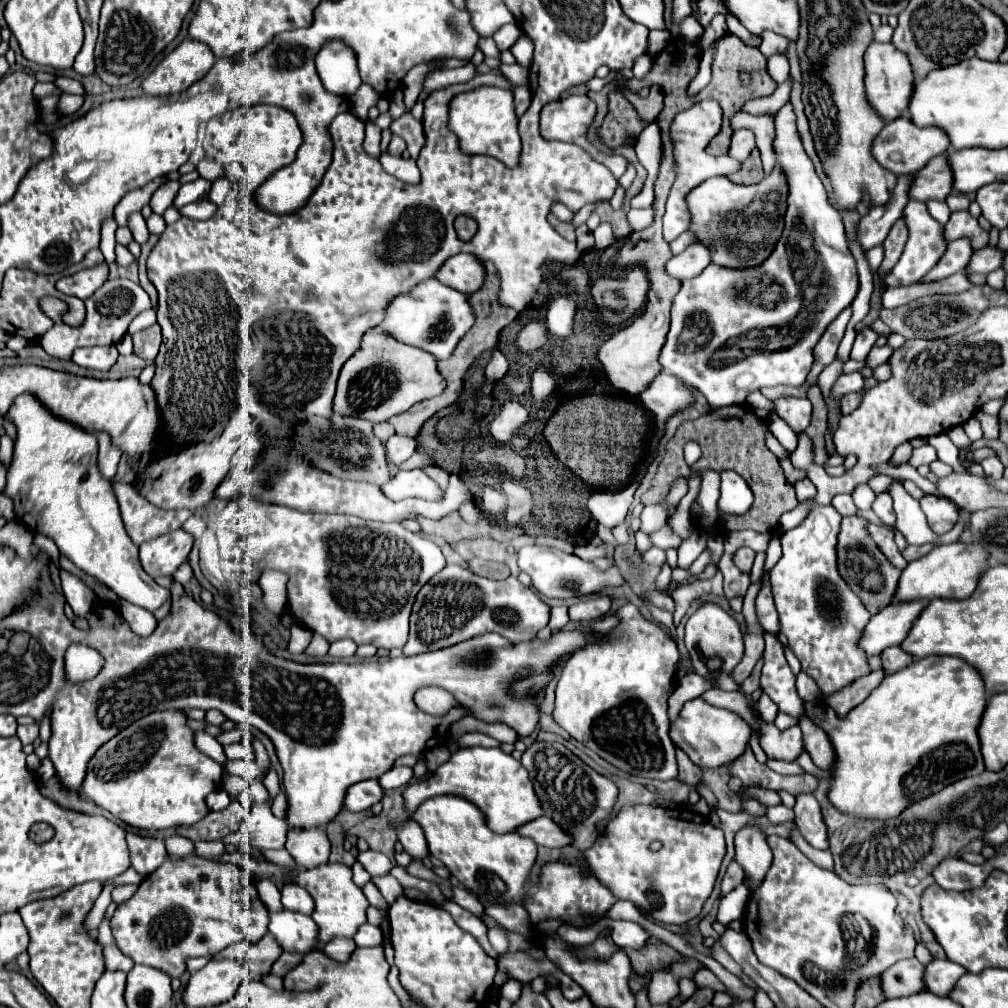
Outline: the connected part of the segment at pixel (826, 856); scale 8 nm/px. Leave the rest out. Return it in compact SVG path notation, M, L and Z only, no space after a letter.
M792 828L792 832L790 832L790 840L812 860L812 862L816 862L820 868L828 868L828 870L832 870L834 868L834 862L832 862L832 854L828 852L828 850L816 850L816 848L812 848L804 838L802 838L802 834L798 832L798 828Z

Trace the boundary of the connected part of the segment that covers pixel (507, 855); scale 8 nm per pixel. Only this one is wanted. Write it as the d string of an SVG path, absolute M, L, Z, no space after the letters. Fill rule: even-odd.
M436 796L422 802L410 818L418 822L426 834L430 856L442 860L450 874L464 888L474 892L482 904L508 904L520 890L522 882L536 860L536 842L520 834L494 834L486 826L486 816L462 796Z

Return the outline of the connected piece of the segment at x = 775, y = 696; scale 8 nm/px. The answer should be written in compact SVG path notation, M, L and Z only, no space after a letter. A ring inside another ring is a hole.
M770 632L764 634L764 640L766 640L766 650L764 650L763 654L764 664L760 676L761 689L778 704L780 712L786 712L786 714L790 714L790 716L794 716L794 718L802 718L802 716L806 714L804 700L802 700L802 698L798 696L798 692L796 692L796 684L794 684L794 682L796 682L796 676L792 674L792 670L790 670L786 658L784 658L784 648L782 648L780 640L778 640L776 636L772 636Z

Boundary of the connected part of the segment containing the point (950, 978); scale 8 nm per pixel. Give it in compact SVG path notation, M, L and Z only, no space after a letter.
M934 960L926 966L924 982L930 992L936 992L938 996L948 996L952 992L952 986L960 980L960 976L966 974L966 968L960 964L954 964L950 960Z

